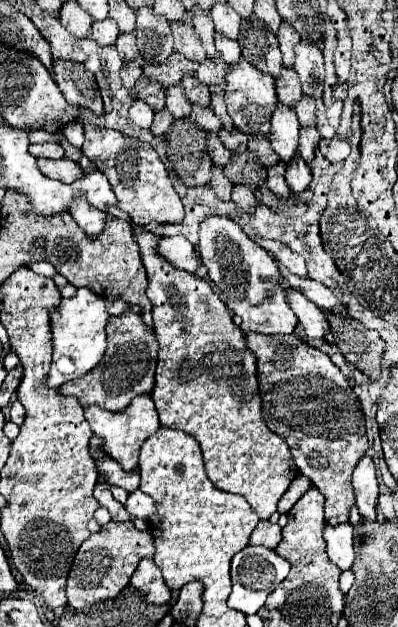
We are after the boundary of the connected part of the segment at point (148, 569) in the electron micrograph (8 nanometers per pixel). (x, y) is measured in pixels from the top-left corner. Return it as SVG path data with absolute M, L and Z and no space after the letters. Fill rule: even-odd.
M142 559L138 569L134 571L130 585L144 593L146 599L154 603L166 603L170 599L170 589L166 587L160 567L152 559Z

